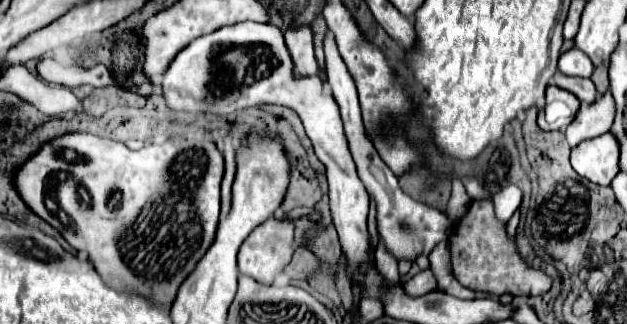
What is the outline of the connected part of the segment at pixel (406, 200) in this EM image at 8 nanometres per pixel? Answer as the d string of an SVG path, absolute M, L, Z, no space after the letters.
M327 31L325 35L325 59L327 59L327 79L333 91L333 97L341 109L341 119L345 125L345 135L351 147L351 155L355 159L357 165L357 173L361 177L361 181L365 183L365 189L369 195L375 197L377 203L377 231L383 237L387 249L397 257L407 257L411 261L415 261L415 257L419 253L429 255L431 249L439 243L449 238L451 233L451 223L447 219L445 213L427 207L415 199L411 199L409 195L405 195L399 187L397 177L393 175L393 171L383 163L383 159L379 157L377 149L373 147L373 143L369 143L365 129L363 129L363 121L361 121L361 107L359 107L359 97L357 97L357 87L353 83L353 77L349 75L349 69L345 67L345 61L341 59L339 51L337 51L337 43L333 39L333 33Z

